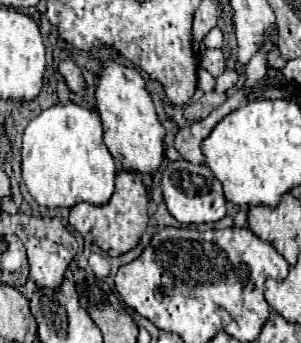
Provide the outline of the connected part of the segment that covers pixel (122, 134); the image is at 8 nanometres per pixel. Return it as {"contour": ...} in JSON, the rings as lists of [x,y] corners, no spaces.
{"contour":[[[115,61],[103,63],[103,71],[99,75],[99,85],[97,85],[97,111],[99,111],[101,121],[103,121],[103,141],[109,149],[109,153],[113,155],[113,159],[117,163],[121,163],[125,171],[153,175],[159,169],[159,165],[163,163],[165,127],[161,125],[157,113],[155,113],[155,105],[151,101],[151,95],[145,89],[145,81],[139,75],[139,71],[133,67],[123,67]]]}

